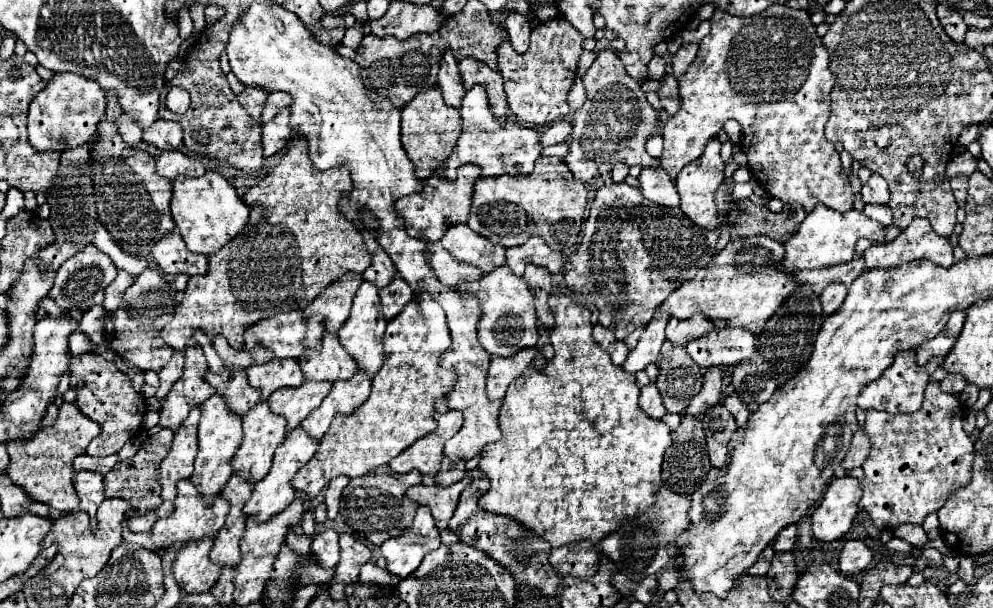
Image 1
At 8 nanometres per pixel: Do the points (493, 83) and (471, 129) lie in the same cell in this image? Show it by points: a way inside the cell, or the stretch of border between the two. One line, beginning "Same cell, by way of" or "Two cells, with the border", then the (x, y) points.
Two cells, with the border (467, 91), (477, 85), (483, 86), (494, 118), (501, 123), (507, 123), (511, 119)

